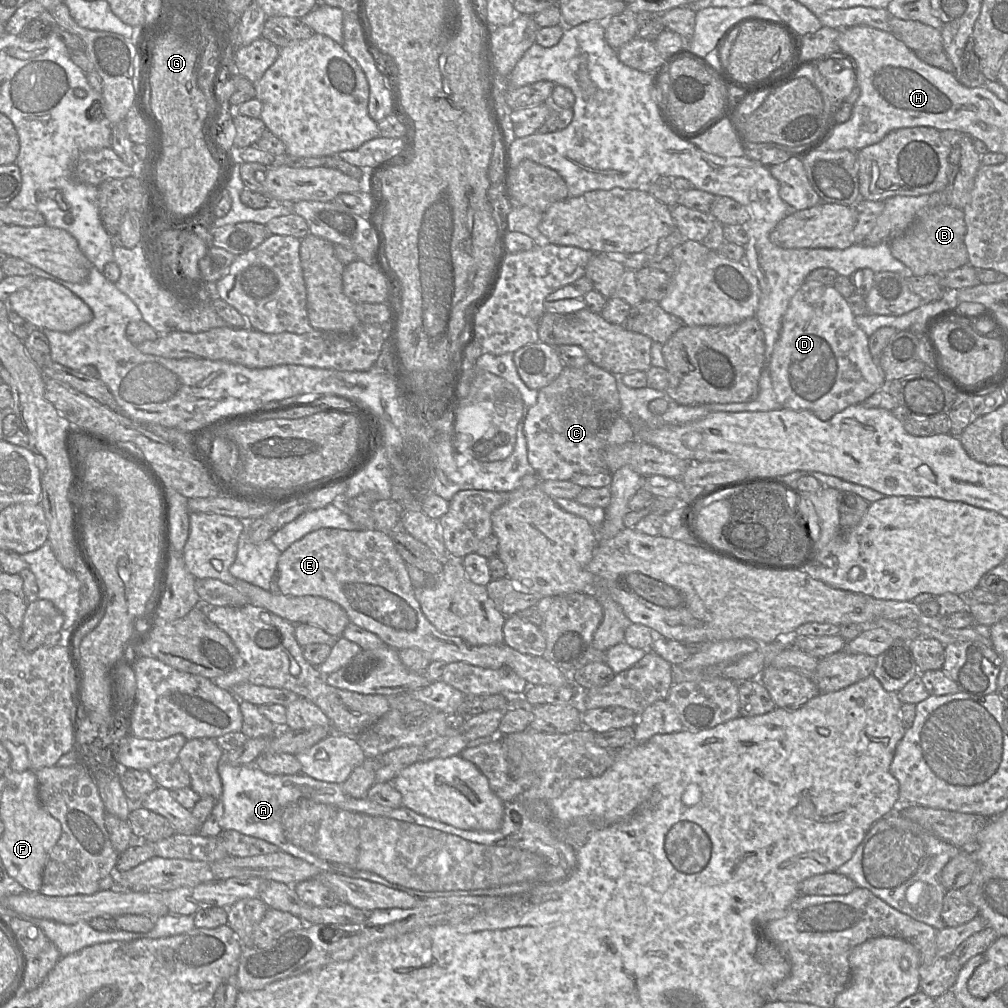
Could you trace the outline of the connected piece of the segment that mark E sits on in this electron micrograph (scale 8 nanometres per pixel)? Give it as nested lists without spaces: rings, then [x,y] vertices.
[[[321,528],[310,532],[302,539],[291,544],[279,557],[277,563],[280,593],[286,596],[320,596],[339,604],[347,613],[351,623],[377,635],[385,645],[398,651],[415,648],[422,651],[431,661],[445,664],[465,662],[473,666],[499,669],[507,667],[521,678],[528,686],[551,685],[564,686],[571,682],[570,675],[548,662],[543,656],[521,653],[504,642],[494,645],[472,645],[459,637],[448,636],[437,630],[425,617],[414,596],[407,571],[407,564],[395,548],[389,534],[376,529],[342,530]]]

